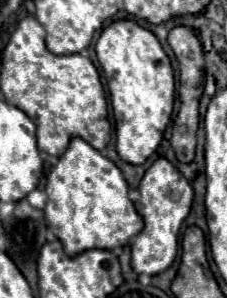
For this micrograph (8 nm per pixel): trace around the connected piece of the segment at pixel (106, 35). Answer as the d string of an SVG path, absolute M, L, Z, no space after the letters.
M115 21L103 29L95 45L107 79L117 129L115 149L129 165L143 165L159 147L175 105L175 75L157 37L133 21Z

